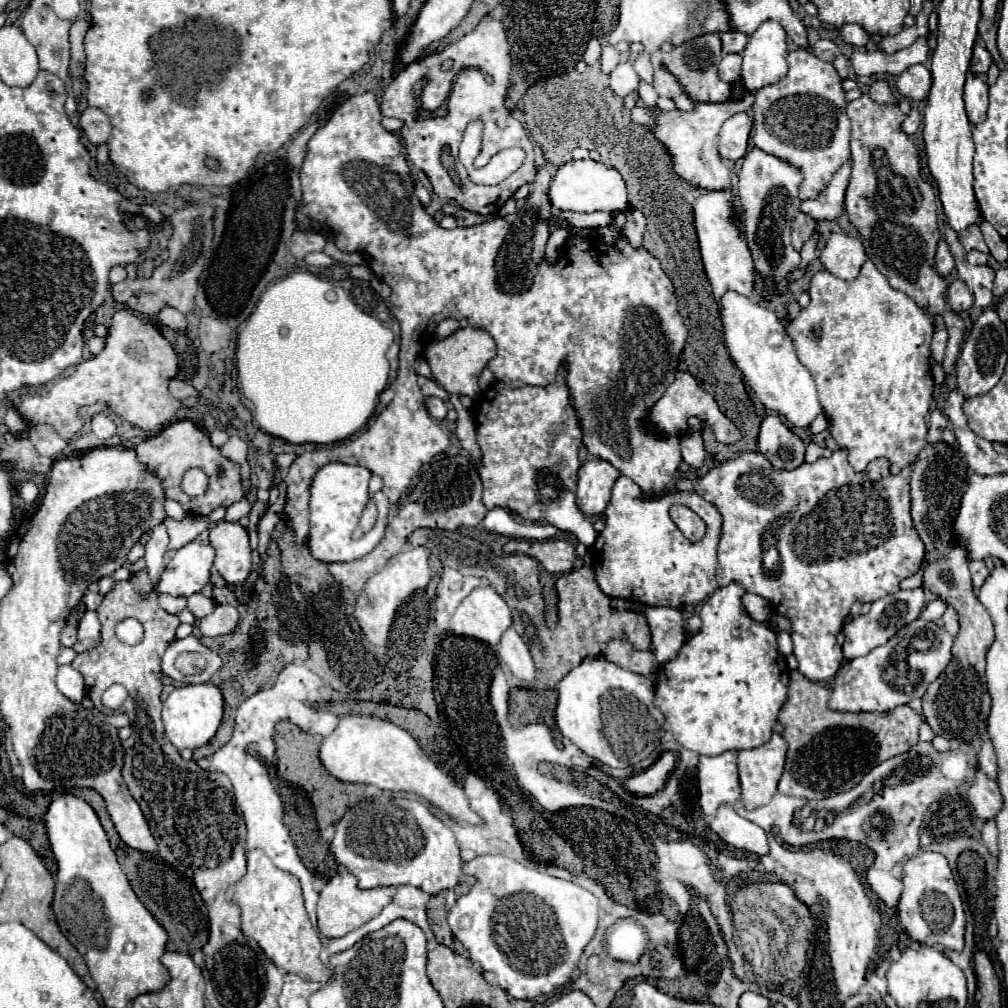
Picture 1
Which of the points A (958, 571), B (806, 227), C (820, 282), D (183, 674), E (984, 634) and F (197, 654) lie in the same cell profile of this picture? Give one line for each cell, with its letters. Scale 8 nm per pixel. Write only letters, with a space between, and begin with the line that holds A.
A E
B
C
D F

